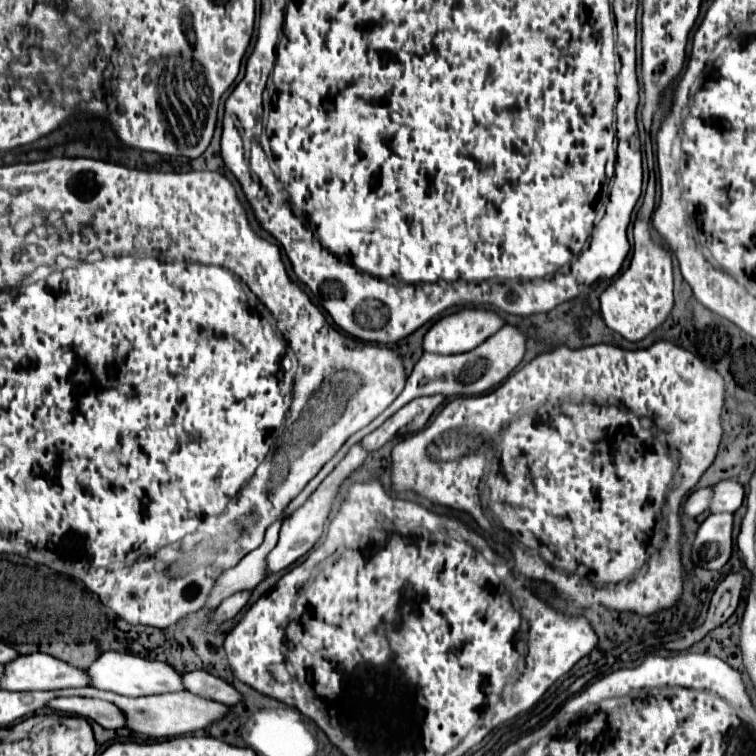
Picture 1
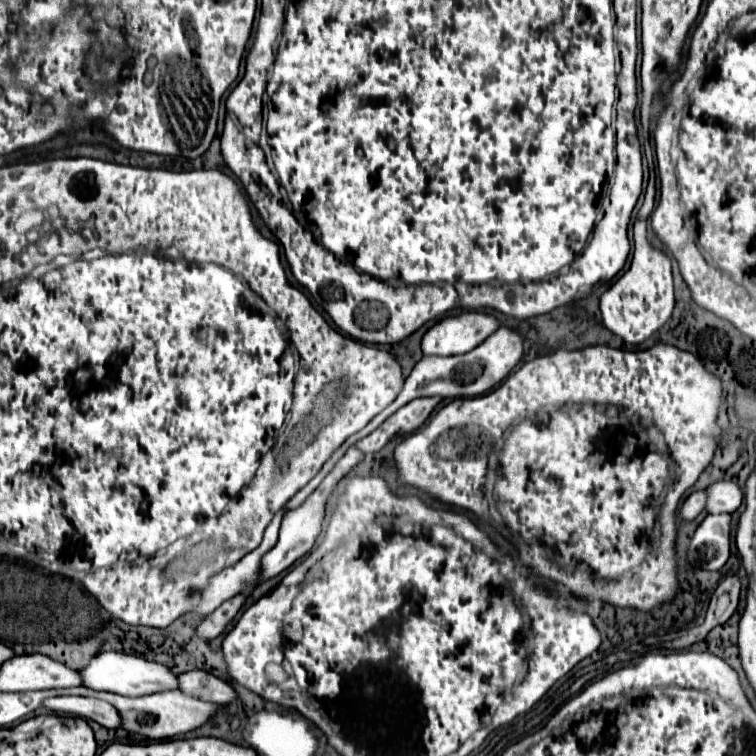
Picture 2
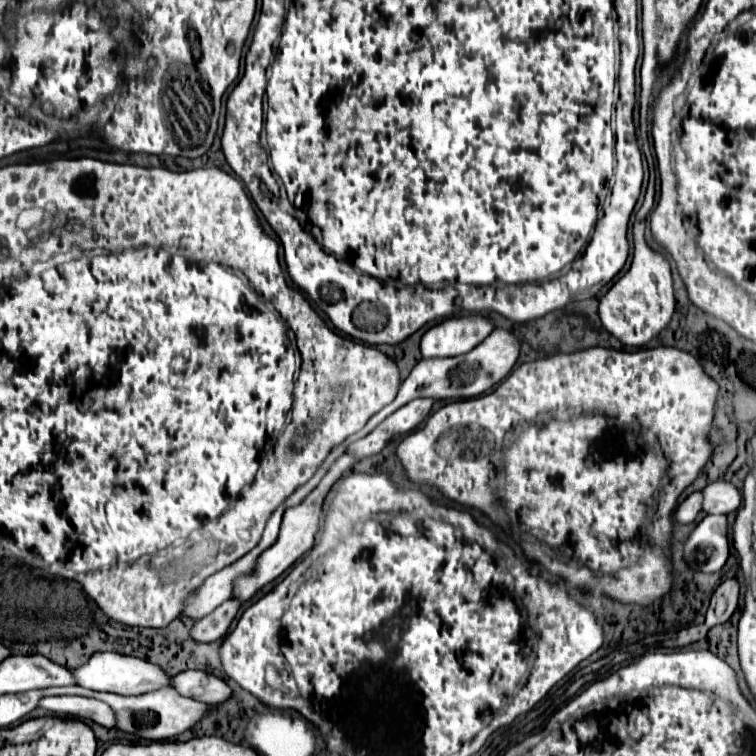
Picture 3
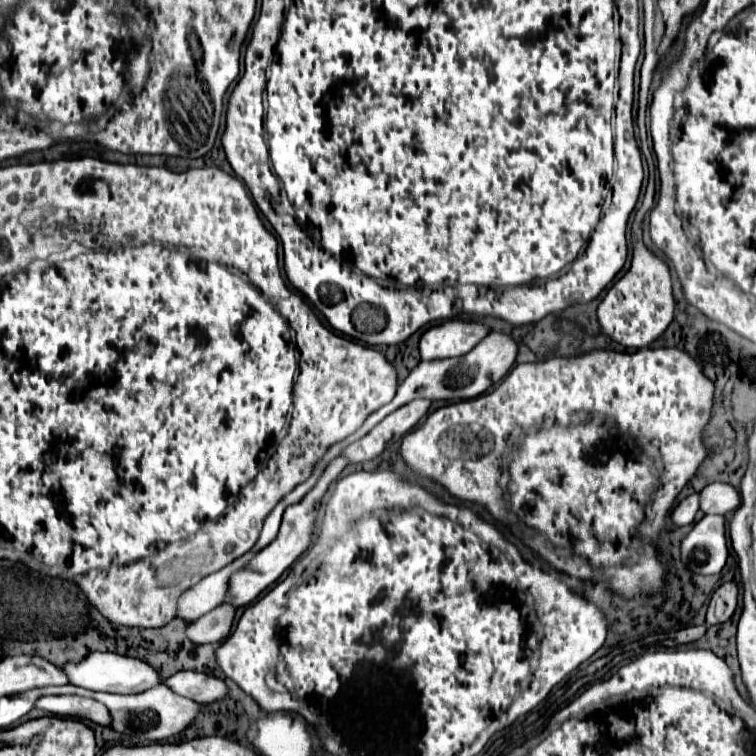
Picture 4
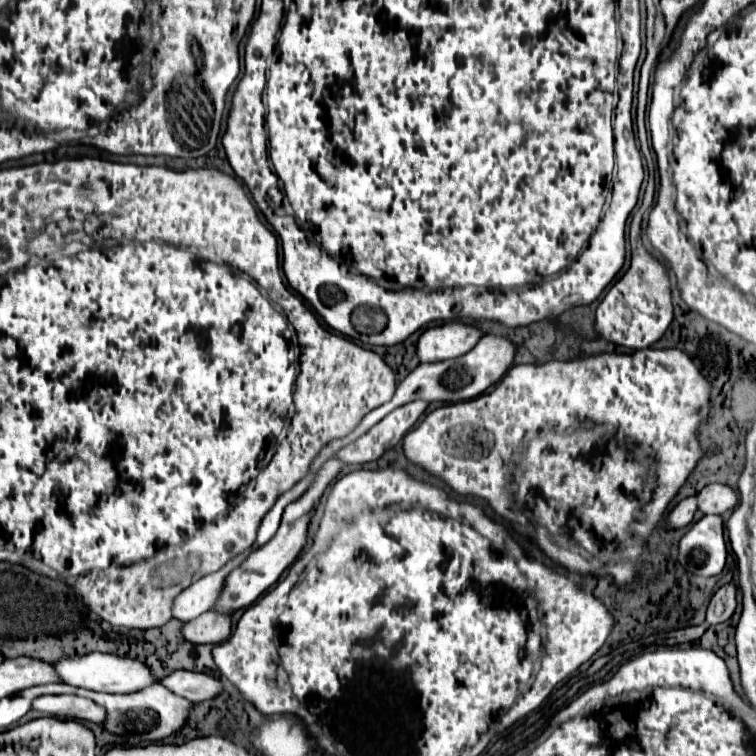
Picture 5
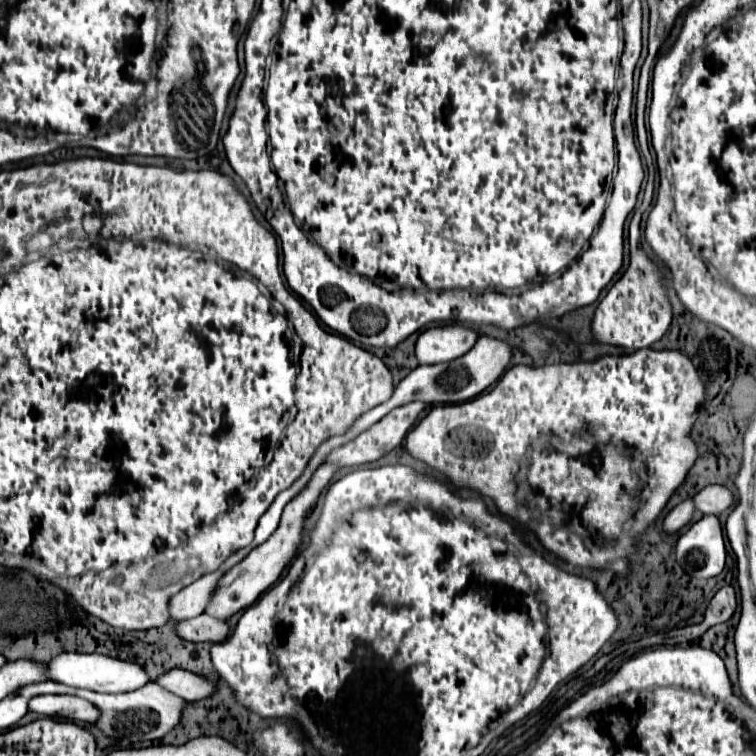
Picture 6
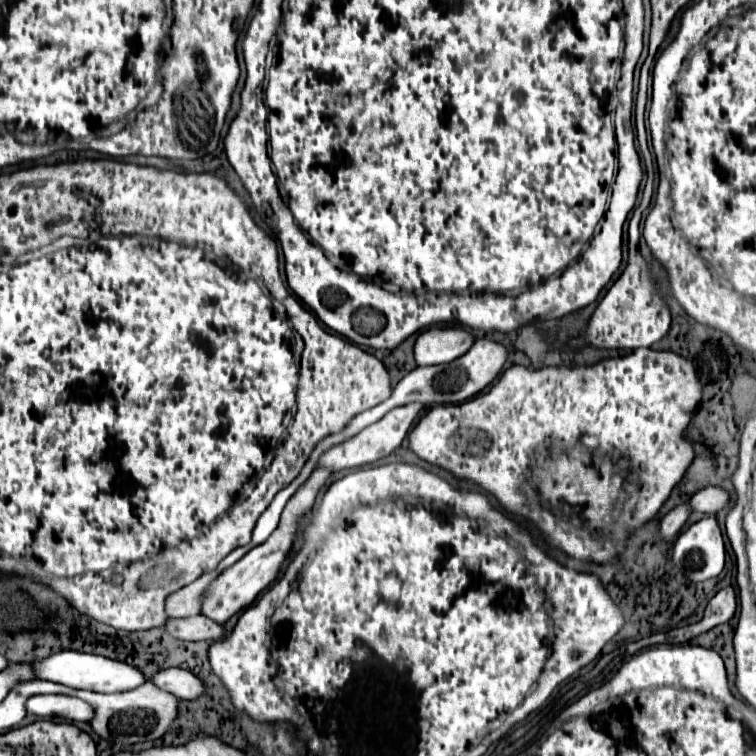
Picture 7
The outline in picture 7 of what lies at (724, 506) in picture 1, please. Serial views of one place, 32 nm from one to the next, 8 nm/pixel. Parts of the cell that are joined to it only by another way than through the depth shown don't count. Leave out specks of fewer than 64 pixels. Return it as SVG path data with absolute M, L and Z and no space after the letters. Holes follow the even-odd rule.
M706 486L704 490L696 492L690 498L690 504L694 510L704 512L704 514L716 514L730 502L730 494L724 488L718 486Z

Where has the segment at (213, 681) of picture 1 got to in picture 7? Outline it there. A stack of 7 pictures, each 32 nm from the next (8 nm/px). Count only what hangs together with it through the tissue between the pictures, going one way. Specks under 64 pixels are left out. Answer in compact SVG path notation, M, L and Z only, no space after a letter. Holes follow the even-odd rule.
M168 668L164 672L158 672L152 678L152 682L158 684L158 688L162 688L182 700L196 700L206 694L204 682L198 676L194 676L192 672L182 670L182 668Z

